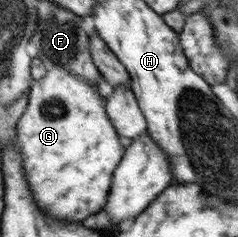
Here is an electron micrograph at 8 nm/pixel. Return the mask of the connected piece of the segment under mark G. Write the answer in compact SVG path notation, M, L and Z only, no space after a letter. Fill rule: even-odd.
M48 63L43 78L34 80L28 105L16 126L16 145L24 155L24 169L32 195L37 197L44 215L66 221L83 221L105 207L111 191L116 167L120 166L126 148L107 111L107 99L101 97L97 85L88 83L68 71L63 64Z

